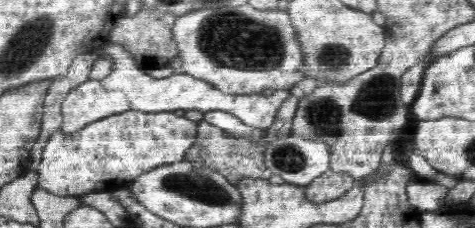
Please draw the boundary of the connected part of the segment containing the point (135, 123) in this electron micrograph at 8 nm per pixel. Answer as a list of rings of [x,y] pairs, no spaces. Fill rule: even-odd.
[[[126,110],[119,114],[108,115],[104,119],[92,121],[74,135],[66,135],[64,128],[50,133],[46,147],[42,151],[42,159],[38,165],[38,183],[40,188],[62,197],[81,196],[95,191],[112,191],[135,180],[138,175],[185,160],[186,151],[192,147],[196,139],[197,123],[175,112],[161,111],[146,113],[138,110]]]

